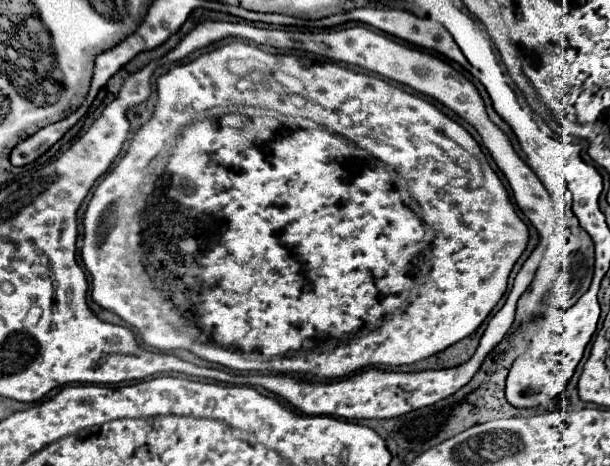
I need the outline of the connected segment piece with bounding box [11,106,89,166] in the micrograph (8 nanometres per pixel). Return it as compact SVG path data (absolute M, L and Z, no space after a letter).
M85 106L85 110L77 110L73 112L71 116L55 122L55 124L49 124L45 128L41 128L39 132L35 132L33 136L29 136L27 140L19 142L13 152L11 152L11 164L13 166L25 166L25 164L31 164L33 160L37 160L41 154L45 154L85 112L87 112L89 106Z

